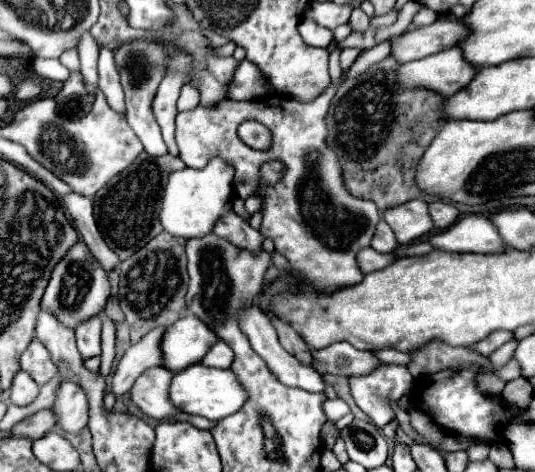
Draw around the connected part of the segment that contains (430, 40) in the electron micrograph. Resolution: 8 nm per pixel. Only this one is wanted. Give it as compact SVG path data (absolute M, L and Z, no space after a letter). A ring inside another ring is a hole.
M435 20L429 26L413 28L401 36L395 36L391 54L405 64L457 46L469 34L471 30L461 20Z

